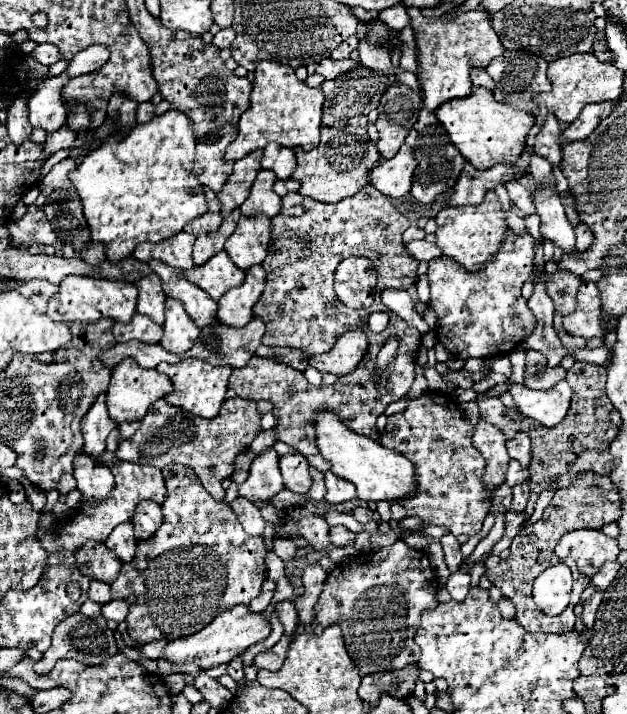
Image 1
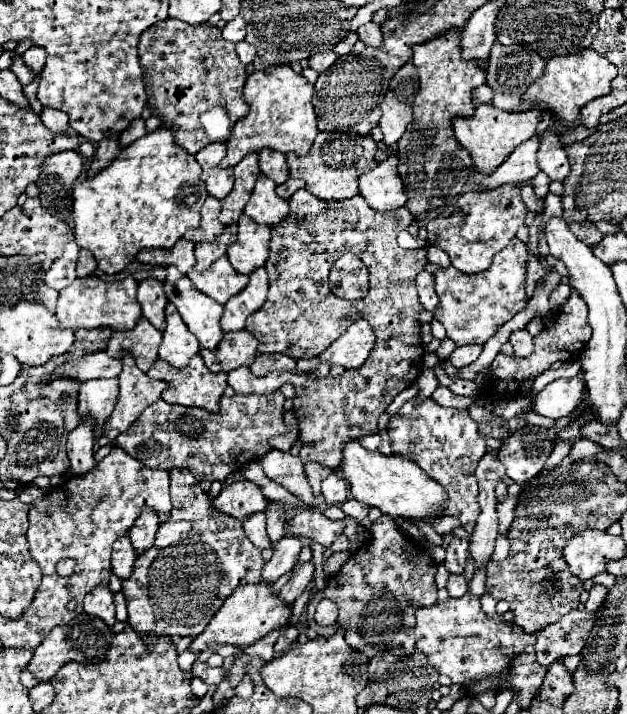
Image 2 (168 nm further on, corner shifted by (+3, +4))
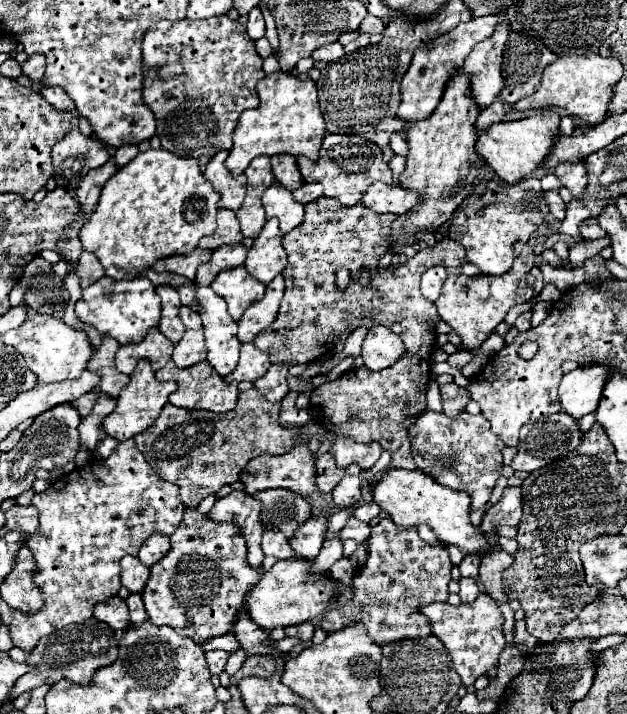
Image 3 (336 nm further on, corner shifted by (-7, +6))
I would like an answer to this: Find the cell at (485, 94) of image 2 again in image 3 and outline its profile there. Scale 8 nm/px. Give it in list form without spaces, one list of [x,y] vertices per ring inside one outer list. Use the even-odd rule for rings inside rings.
[[[496,98],[496,102],[494,102],[492,106],[488,106],[488,108],[484,108],[484,110],[480,112],[478,122],[476,122],[478,134],[484,132],[484,130],[488,130],[488,128],[490,128],[492,124],[496,124],[496,122],[502,122],[502,116],[504,116],[504,106],[502,106],[500,98]]]

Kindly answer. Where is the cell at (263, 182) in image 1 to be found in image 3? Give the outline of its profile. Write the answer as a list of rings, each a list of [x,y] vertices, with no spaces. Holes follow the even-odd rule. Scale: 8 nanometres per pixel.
[[[274,182],[262,198],[266,218],[278,218],[282,234],[288,234],[304,220],[304,206],[292,198],[292,192]]]

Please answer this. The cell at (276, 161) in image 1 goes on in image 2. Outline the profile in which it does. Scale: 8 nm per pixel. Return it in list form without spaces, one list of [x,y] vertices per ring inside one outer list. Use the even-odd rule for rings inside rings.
[[[264,148],[258,152],[258,158],[260,158],[260,172],[262,174],[266,174],[276,184],[286,182],[288,164],[286,164],[286,158],[282,152],[276,152],[272,148]]]

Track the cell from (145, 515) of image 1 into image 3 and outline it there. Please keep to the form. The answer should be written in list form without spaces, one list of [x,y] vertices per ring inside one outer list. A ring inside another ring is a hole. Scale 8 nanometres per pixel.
[[[156,534],[152,538],[148,538],[148,542],[144,542],[144,546],[140,548],[140,562],[144,566],[154,566],[156,562],[160,562],[170,550],[170,538],[164,538],[162,534]]]

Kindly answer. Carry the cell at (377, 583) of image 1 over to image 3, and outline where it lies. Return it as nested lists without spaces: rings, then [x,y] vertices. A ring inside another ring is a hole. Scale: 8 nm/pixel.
[[[382,518],[372,526],[368,538],[368,562],[354,576],[354,598],[346,606],[334,606],[322,616],[320,626],[336,632],[354,622],[362,622],[376,644],[388,644],[402,638],[428,636],[432,624],[420,612],[422,606],[448,600],[448,584],[452,580],[452,562],[446,546],[426,544],[416,530],[396,530],[390,518]]]

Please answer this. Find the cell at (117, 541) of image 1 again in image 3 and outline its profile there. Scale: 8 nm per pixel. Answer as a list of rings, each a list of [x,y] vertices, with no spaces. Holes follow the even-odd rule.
[[[124,556],[120,566],[122,566],[122,586],[128,588],[128,592],[132,594],[140,594],[148,582],[150,570],[134,556]]]

